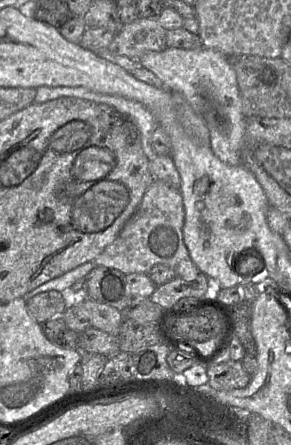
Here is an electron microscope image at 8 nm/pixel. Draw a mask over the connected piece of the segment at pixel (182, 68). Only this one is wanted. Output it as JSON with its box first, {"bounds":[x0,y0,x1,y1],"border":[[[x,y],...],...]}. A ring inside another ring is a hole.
{"bounds":[138,47,247,166],"border":[[[205,47],[196,50],[166,48],[160,52],[144,53],[138,63],[162,82],[162,88],[184,97],[206,124],[210,134],[210,147],[222,162],[230,166],[242,165],[241,149],[247,118],[242,111],[236,73],[227,56]]]}

